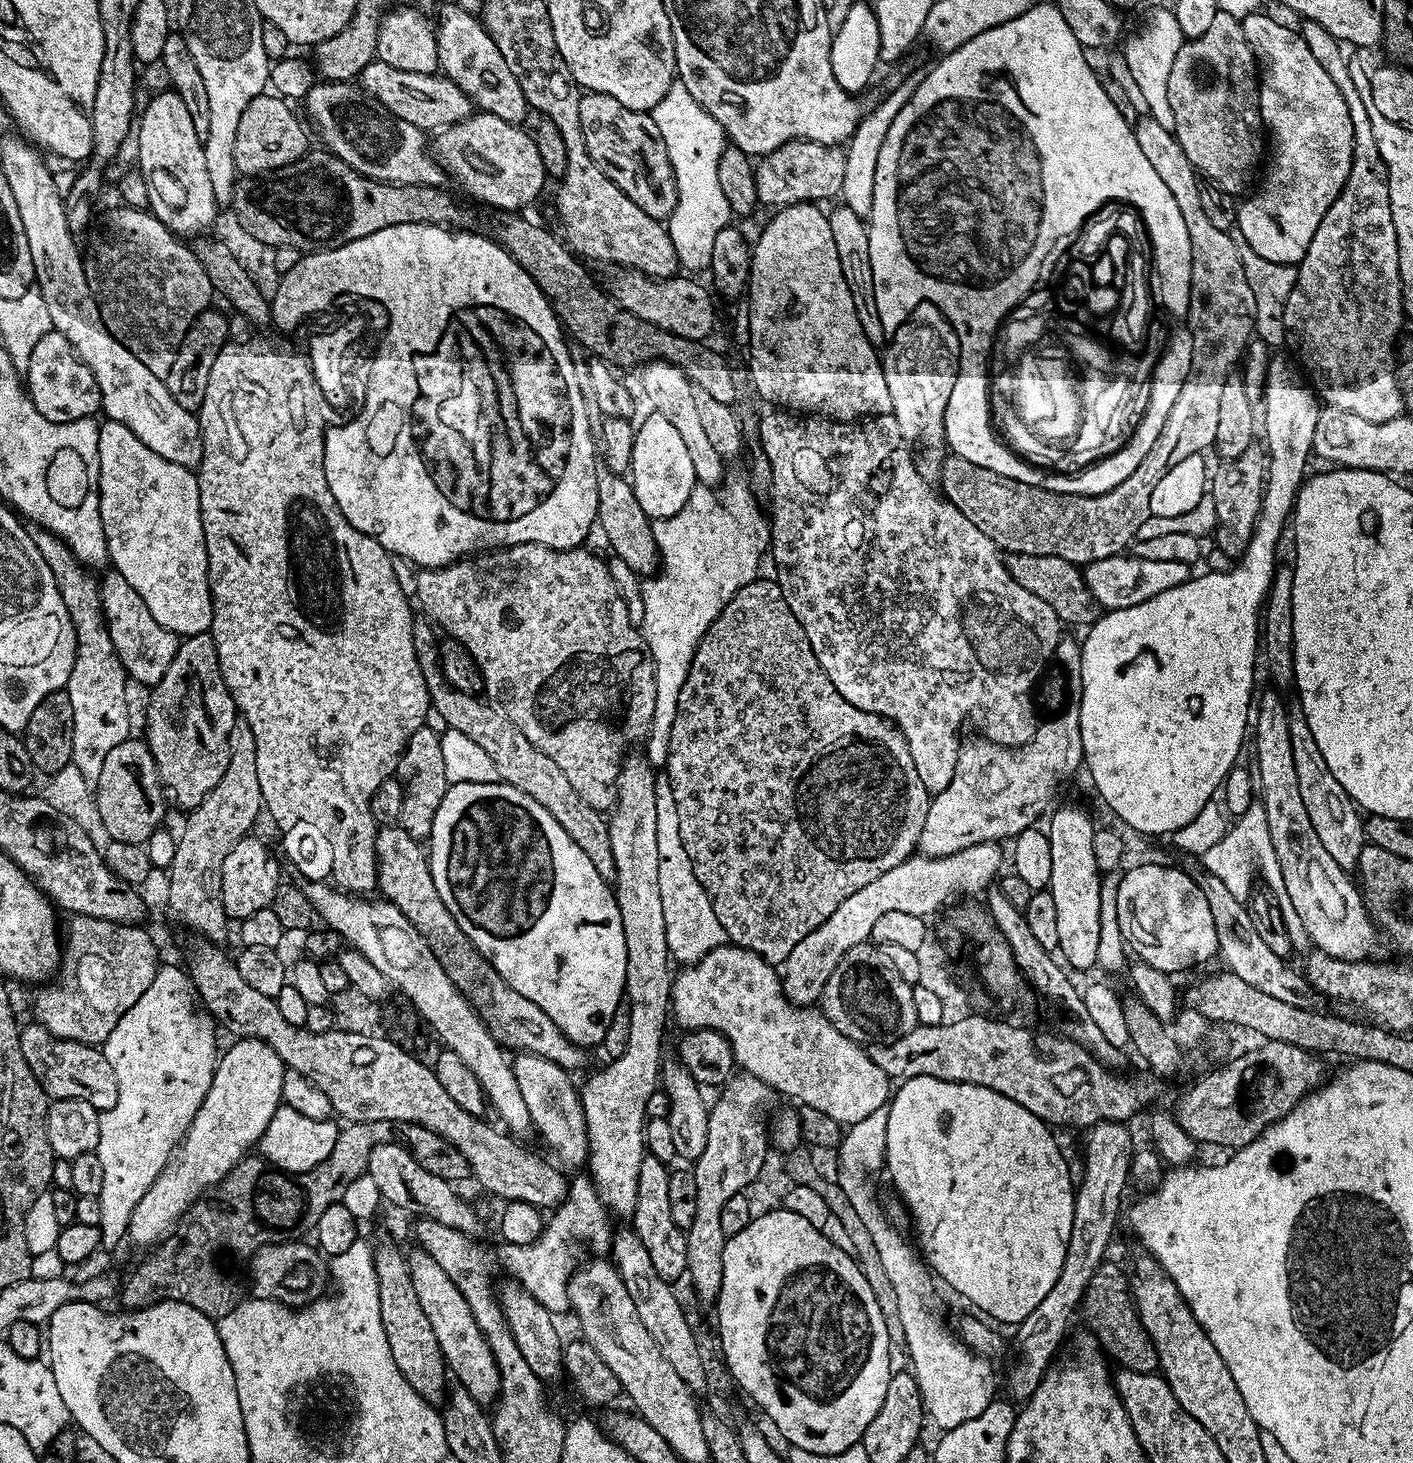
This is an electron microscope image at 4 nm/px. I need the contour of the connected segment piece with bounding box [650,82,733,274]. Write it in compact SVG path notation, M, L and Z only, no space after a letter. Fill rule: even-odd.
M679 82L672 83L670 90L666 90L666 98L662 98L662 102L652 108L650 115L654 118L654 126L658 126L658 134L662 134L662 142L666 142L678 190L678 203L666 221L670 242L674 242L674 254L678 254L680 268L688 274L700 274L696 272L702 271L703 268L704 271L711 269L710 254L714 251L714 238L718 230L729 227L733 219L730 202L726 202L722 195L722 186L718 183L718 158L722 156L722 150L726 146L726 137L720 123L695 100L694 94L690 94L690 90L686 90L686 86Z

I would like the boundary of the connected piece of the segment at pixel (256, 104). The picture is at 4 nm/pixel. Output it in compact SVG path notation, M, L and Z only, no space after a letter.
M261 94L252 99L246 110L242 110L242 119L238 121L238 139L234 141L234 162L240 176L261 177L265 172L273 172L301 160L309 151L308 136L299 118L292 113L292 108L293 105L283 96Z

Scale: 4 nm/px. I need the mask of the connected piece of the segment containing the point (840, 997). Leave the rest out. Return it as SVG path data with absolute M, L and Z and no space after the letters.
M871 942L854 946L834 966L834 974L826 982L818 1007L825 1018L834 1022L846 1038L855 1044L889 1044L894 1038L910 1034L918 1024L918 1010L914 1007L913 985L901 978L898 970L886 962L879 947Z

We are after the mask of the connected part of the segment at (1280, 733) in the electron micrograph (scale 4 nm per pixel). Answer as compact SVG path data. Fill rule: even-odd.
M1271 691L1261 696L1259 693L1254 708L1254 772L1258 777L1258 800L1266 810L1266 826L1270 826L1270 842L1274 842L1278 866L1282 866L1282 882L1286 882L1286 894L1290 894L1290 903L1294 905L1298 918L1302 918L1302 926L1309 941L1319 951L1343 960L1369 959L1376 948L1377 925L1353 877L1342 866L1338 866L1334 858L1330 858L1330 853L1322 847L1322 841L1310 823L1310 814L1306 814L1302 793L1298 790L1294 753L1290 750L1288 710L1285 701L1280 701L1281 693Z

